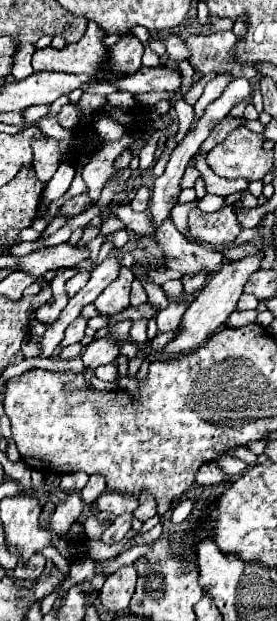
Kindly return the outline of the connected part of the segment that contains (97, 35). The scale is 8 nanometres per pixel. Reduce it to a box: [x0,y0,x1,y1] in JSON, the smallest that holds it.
[33,23,107,77]

